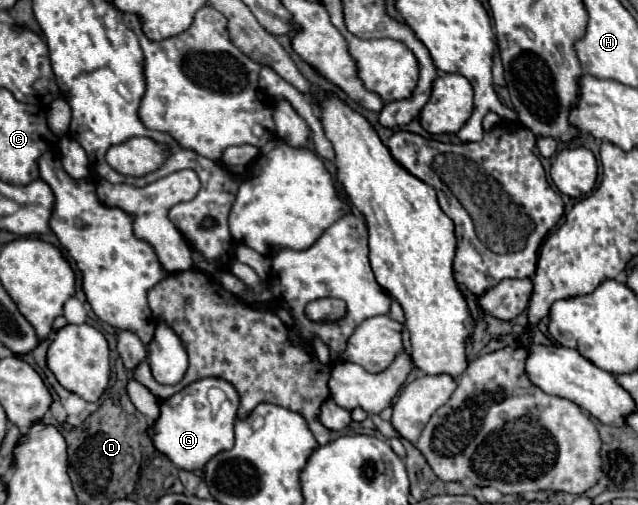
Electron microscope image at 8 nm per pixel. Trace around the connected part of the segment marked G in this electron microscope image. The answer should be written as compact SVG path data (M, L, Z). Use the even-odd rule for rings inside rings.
M198 379L184 387L180 393L174 393L172 397L160 401L160 415L158 419L148 427L148 437L152 439L156 451L166 455L178 469L196 471L206 465L210 457L214 457L218 451L226 451L226 447L234 445L234 419L238 409L238 393L236 389L224 381L224 379ZM210 387L218 387L226 393L226 401L222 403L220 411L212 417L210 405L206 399L206 391Z

